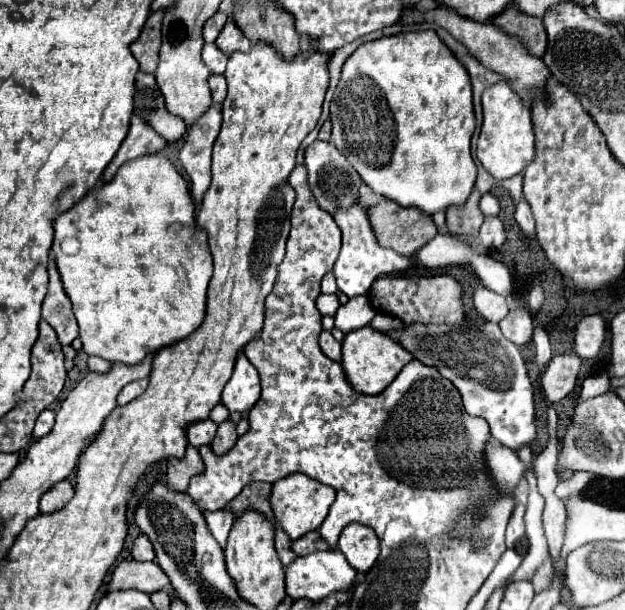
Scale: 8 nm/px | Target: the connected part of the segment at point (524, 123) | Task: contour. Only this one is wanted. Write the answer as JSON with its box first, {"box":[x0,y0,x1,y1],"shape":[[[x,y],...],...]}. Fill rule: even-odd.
{"box":[476,81,536,179],"shape":[[[504,81],[484,91],[482,107],[484,107],[484,123],[482,123],[480,139],[476,147],[476,155],[480,163],[494,179],[510,179],[518,173],[524,173],[524,169],[534,161],[534,155],[536,155],[536,145],[534,145],[536,139],[534,139],[530,109],[514,93],[510,83],[504,83]]]}

